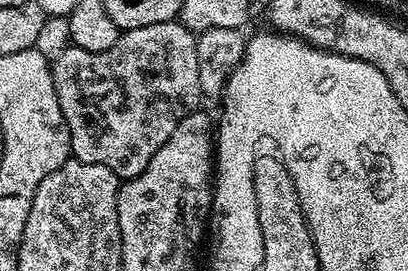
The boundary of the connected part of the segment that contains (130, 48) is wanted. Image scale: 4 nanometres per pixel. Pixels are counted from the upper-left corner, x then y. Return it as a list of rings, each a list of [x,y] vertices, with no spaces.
[[[178,20],[164,21],[163,23],[155,23],[147,27],[135,27],[134,29],[124,30],[118,36],[116,43],[111,47],[107,47],[107,51],[83,51],[83,47],[70,44],[68,49],[64,49],[59,56],[52,58],[53,82],[55,83],[55,91],[53,96],[59,99],[59,107],[61,108],[61,120],[64,128],[69,131],[69,152],[76,160],[83,163],[99,163],[103,167],[111,167],[111,171],[117,173],[118,178],[128,179],[139,175],[143,171],[143,167],[147,167],[147,163],[151,163],[151,155],[155,155],[155,151],[159,147],[163,147],[163,143],[167,143],[167,139],[171,139],[171,131],[175,131],[175,127],[179,127],[179,123],[188,113],[194,112],[198,108],[197,105],[203,101],[203,94],[199,87],[199,59],[197,58],[197,37],[192,29],[186,28]]]

